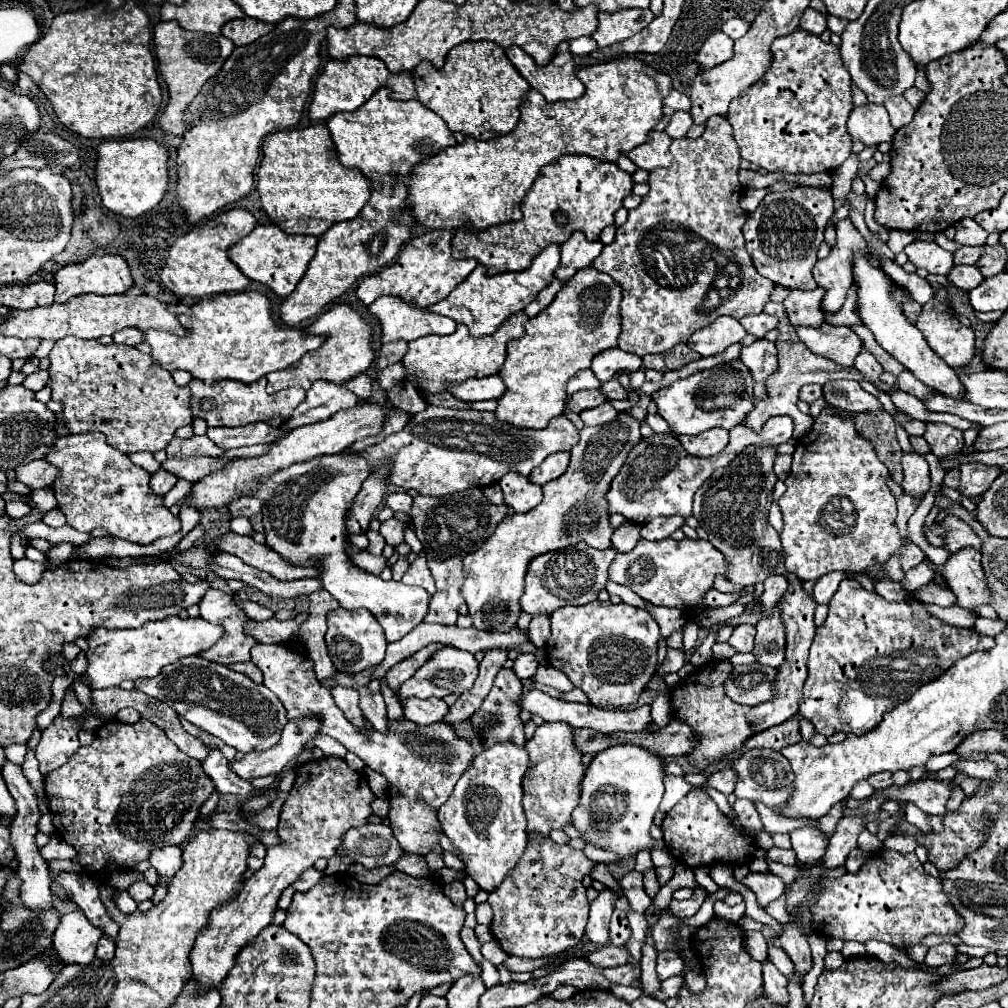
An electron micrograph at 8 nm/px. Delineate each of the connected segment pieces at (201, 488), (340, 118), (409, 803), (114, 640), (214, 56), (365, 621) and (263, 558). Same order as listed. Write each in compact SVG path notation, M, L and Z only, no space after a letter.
M357 404L355 408L341 410L333 418L317 424L307 424L291 430L287 436L275 440L271 448L253 458L237 458L225 466L225 470L217 470L217 474L209 474L209 478L203 478L201 482L193 484L193 490L183 498L183 506L193 506L197 510L201 508L223 508L229 506L229 502L249 496L253 490L259 488L261 478L269 478L277 470L289 468L291 464L311 460L321 454L337 454L341 450L347 450L355 440L375 436L381 432L381 424L385 422L385 410L387 406L375 406L375 404Z
M377 90L363 106L353 112L339 112L327 122L335 150L343 166L359 168L371 180L371 198L361 212L347 222L333 224L319 236L317 252L303 274L297 288L283 300L279 318L285 326L299 326L303 320L317 316L323 306L339 298L357 278L375 274L391 264L401 246L411 238L413 218L405 206L407 186L397 182L399 174L409 174L411 168L447 146L457 144L445 122L425 108L419 100L393 100L389 90Z
M299 640L285 644L255 644L251 648L251 662L263 672L263 684L283 702L287 710L287 720L301 720L305 716L315 716L323 722L319 734L333 736L349 752L357 754L371 770L381 772L389 786L387 798L391 802L389 826L403 850L413 854L429 854L439 844L439 806L451 796L461 774L471 766L473 752L471 744L457 738L453 726L445 722L415 726L413 722L389 722L389 732L381 734L373 730L367 722L369 734L361 734L335 706L331 692L321 686L313 672L313 660L305 654Z
M169 616L163 620L147 622L145 626L133 630L95 628L87 638L89 642L87 676L93 680L91 688L117 686L127 678L137 680L137 678L157 676L163 670L163 666L169 666L185 656L193 656L211 648L221 636L223 636L223 626L207 622L201 616L185 618L185 620L181 620L179 616Z
M175 20L171 22L159 22L153 28L153 44L157 54L157 68L167 84L169 90L169 102L159 118L159 126L163 132L171 132L175 136L183 134L187 128L183 124L183 112L195 98L195 94L201 90L201 86L219 72L223 62L233 52L233 42L225 36L213 36L213 34L201 34L201 32L189 32L183 30Z
M337 608L327 614L327 626L329 626L327 634L325 634L327 652L329 652L329 658L333 660L337 672L355 674L365 668L375 668L377 664L383 662L387 640L383 636L381 624L377 624L377 620L373 618L373 614L369 610L365 610L365 608L357 608L357 610Z
M227 532L215 542L215 546L219 550L225 550L227 554L233 554L233 556L241 558L245 564L249 564L253 568L269 572L271 576L275 576L279 580L315 578L319 574L317 568L299 568L299 566L287 564L283 558L277 558L277 554L273 550L257 544L251 536L241 536L241 534L235 534L235 532Z

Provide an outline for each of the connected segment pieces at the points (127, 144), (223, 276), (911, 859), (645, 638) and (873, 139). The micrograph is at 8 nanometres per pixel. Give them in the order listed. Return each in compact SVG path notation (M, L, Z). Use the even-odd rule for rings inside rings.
M147 138L105 140L99 144L97 154L99 158L95 168L95 182L101 202L107 210L125 218L137 218L153 210L161 202L169 184L169 174L167 174L169 152L161 144Z
M231 208L225 210L205 224L193 228L189 234L181 236L169 250L167 264L161 272L161 282L169 288L169 292L177 296L211 296L225 292L243 292L249 284L249 278L229 260L227 250L237 244L237 240L245 238L255 228L255 218L249 210Z
M885 848L871 854L855 874L847 872L841 878L797 878L787 892L787 912L799 916L803 904L807 904L817 932L841 940L881 940L895 948L921 944L927 934L959 934L965 924L943 892L941 878L929 876L915 852L901 854ZM813 886L821 886L821 894L809 902L807 894Z
M589 602L585 606L565 606L551 614L551 638L545 642L545 658L547 662L561 670L577 688L581 688L593 706L629 706L639 700L639 694L647 688L651 676L657 670L657 642L659 642L659 626L653 616L641 608L629 606L625 602Z
M865 104L857 106L847 122L847 132L851 138L861 140L865 146L877 146L881 142L891 142L895 128L889 122L885 106Z

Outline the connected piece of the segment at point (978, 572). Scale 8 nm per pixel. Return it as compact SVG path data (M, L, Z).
M963 548L963 550L959 550L957 554L953 554L947 564L938 566L931 562L931 566L935 566L935 570L945 576L947 586L949 586L949 588L955 592L955 596L957 596L957 606L975 610L977 606L991 602L991 590L987 588L987 578L985 578L983 568L981 568L981 554L979 554L977 550L973 550L973 548Z

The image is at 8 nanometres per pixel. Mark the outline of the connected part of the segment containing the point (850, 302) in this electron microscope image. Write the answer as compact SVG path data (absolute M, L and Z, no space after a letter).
M855 286L849 290L843 308L837 314L829 314L829 318L827 318L829 324L835 324L835 326L851 326L851 324L859 324L861 322L859 316L857 316L857 312L855 312L855 308L857 308L857 294L855 294L855 290L857 290Z

